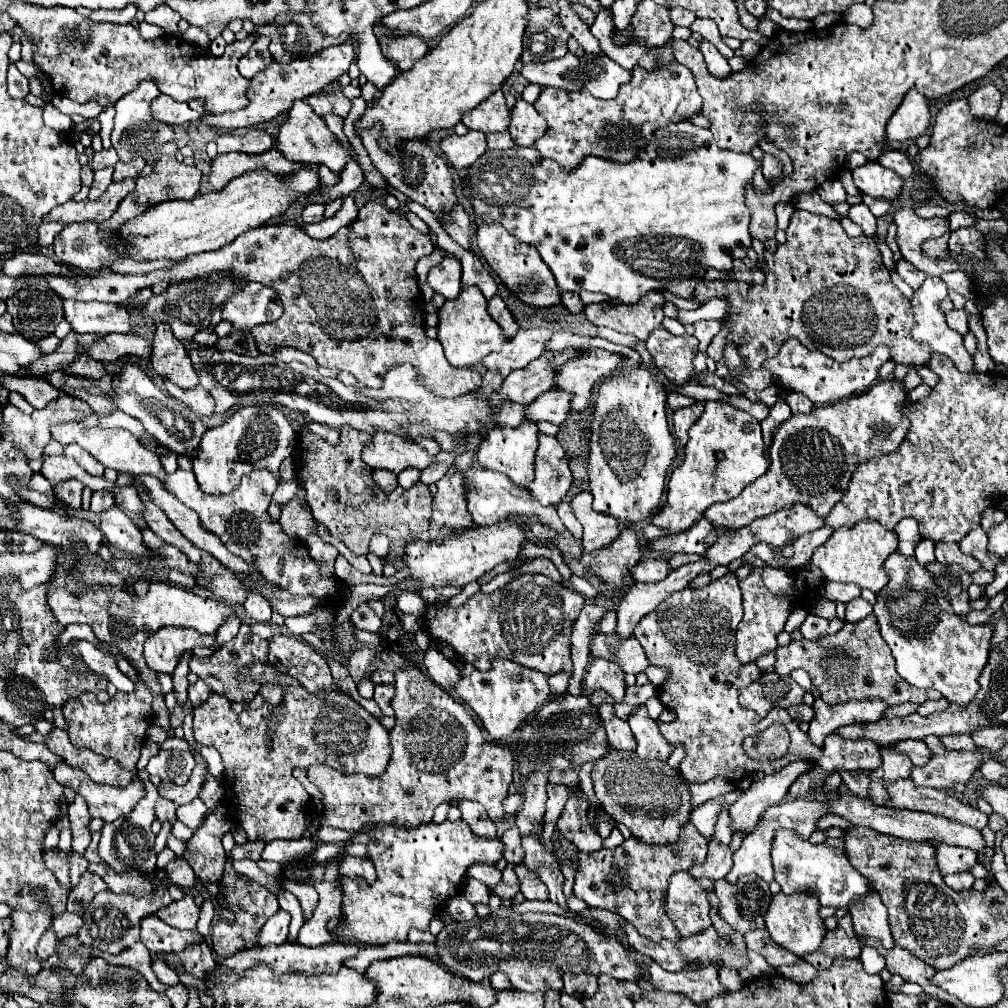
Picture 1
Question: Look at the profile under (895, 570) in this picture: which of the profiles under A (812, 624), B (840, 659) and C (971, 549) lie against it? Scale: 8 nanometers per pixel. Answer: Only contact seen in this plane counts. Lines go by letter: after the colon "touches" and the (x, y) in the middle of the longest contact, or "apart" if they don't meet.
A: apart
B: touches (907, 681)
C: apart

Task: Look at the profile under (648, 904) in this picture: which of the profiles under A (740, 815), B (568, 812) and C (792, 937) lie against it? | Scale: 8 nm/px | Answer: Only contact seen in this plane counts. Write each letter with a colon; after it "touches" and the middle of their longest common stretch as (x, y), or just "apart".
A: apart
B: touches (590, 851)
C: apart

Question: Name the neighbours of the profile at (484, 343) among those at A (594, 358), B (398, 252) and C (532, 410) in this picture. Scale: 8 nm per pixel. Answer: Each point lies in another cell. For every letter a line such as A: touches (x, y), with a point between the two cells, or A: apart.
A: apart
B: touches (447, 359)
C: apart

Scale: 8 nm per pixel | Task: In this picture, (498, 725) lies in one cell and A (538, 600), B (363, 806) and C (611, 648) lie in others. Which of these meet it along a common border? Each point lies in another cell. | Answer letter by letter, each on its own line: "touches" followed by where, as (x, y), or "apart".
A: touches (515, 662)
B: touches (487, 736)
C: apart

